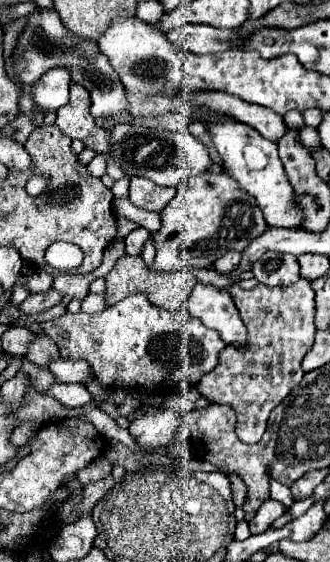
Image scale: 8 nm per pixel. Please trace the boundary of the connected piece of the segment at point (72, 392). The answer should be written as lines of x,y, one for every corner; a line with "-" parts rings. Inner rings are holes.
54,383
48,391
50,397
58,399
66,407
80,407
92,401
92,395
84,385
66,385
66,383

